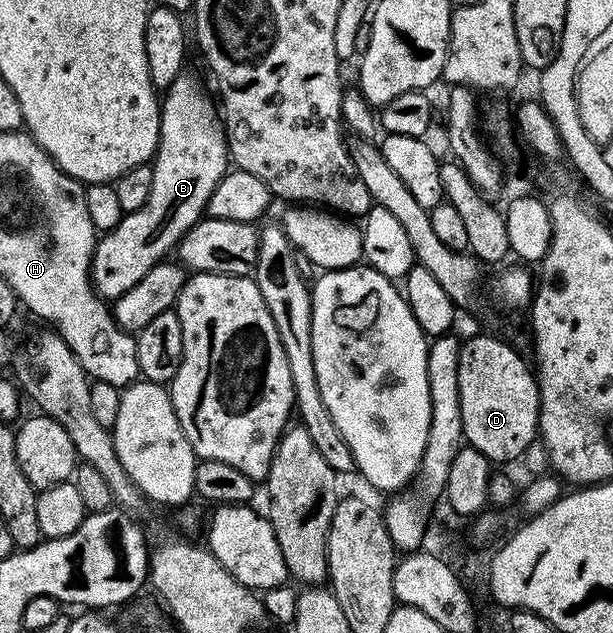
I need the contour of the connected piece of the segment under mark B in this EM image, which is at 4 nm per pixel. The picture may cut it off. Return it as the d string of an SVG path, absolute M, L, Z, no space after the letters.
M183 74L179 78L175 78L175 82L171 82L169 88L164 89L163 99L161 100L161 125L159 126L159 142L157 143L157 154L152 161L153 177L151 178L151 194L147 194L147 202L143 202L143 206L139 206L139 210L127 212L122 215L120 222L109 232L104 233L98 239L97 245L93 247L93 267L91 269L91 279L93 282L93 290L106 302L118 300L123 294L127 294L127 290L131 290L131 286L135 286L135 282L139 282L139 278L143 278L143 274L147 274L147 270L151 270L151 266L162 263L166 259L168 252L172 253L180 244L182 238L187 234L187 230L191 230L191 226L195 226L206 215L209 199L211 194L215 194L215 186L219 186L219 182L225 176L227 169L230 167L229 145L225 138L225 130L223 127L222 117L219 115L218 105L201 89L201 84L195 77L190 74Z

